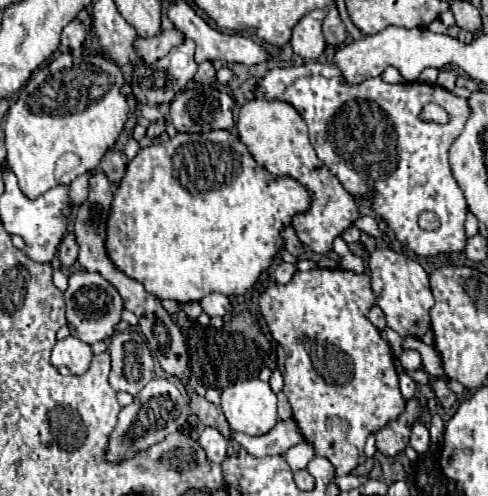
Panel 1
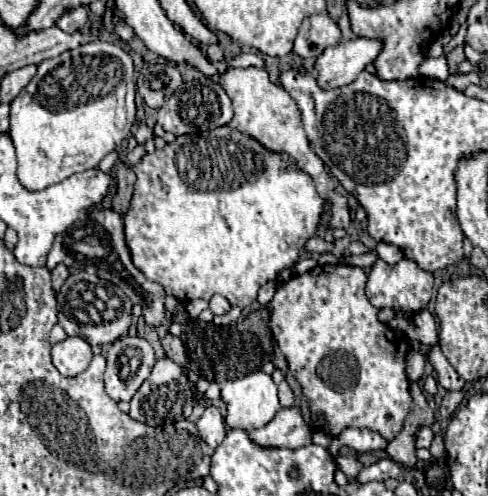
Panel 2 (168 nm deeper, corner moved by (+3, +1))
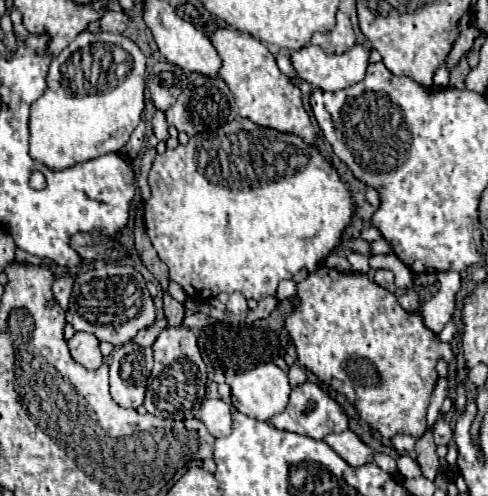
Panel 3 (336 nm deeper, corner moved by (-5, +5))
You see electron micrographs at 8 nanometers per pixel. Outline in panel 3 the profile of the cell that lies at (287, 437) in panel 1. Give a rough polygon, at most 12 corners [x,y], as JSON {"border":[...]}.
{"border":[[314,382],[292,388],[270,424],[322,440],[348,416]]}

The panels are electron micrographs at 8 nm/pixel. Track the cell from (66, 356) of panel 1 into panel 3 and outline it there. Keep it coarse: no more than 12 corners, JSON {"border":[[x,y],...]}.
{"border":[[76,332],[70,354],[88,370],[102,366],[94,334]]}

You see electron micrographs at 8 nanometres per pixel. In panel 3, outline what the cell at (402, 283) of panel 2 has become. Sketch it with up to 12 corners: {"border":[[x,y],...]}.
{"border":[[376,270],[374,282],[396,292],[394,274],[390,270]]}

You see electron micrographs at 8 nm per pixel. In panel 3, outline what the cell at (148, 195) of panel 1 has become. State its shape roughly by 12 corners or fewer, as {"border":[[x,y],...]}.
{"border":[[244,120],[152,162],[194,300],[276,296],[354,214],[316,144]]}

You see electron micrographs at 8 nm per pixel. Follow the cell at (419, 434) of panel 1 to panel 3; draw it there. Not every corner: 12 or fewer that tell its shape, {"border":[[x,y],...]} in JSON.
{"border":[[438,420],[432,428],[434,442],[448,444],[452,428],[448,422]]}

